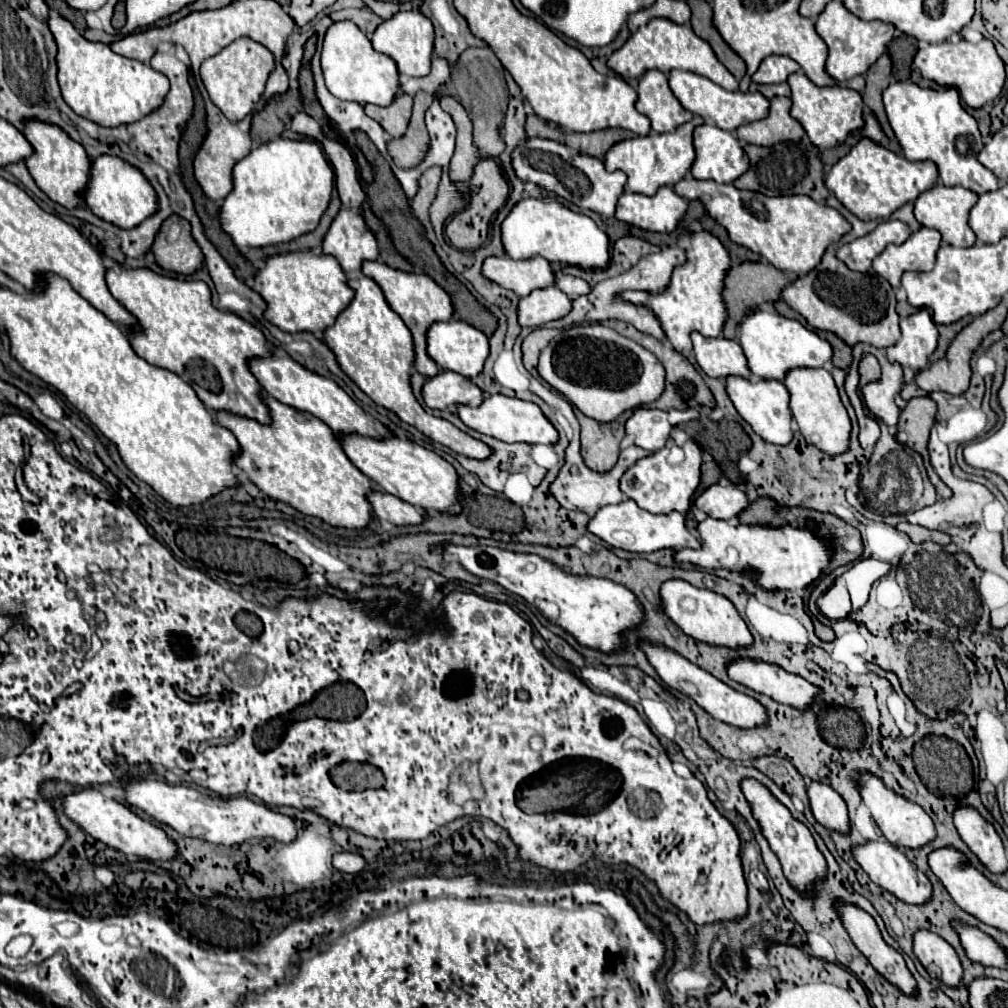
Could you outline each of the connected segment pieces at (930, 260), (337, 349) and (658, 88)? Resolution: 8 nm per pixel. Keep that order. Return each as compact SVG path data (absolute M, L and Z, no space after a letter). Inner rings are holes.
M921 227L901 247L887 245L885 251L873 259L873 269L877 275L887 279L893 289L897 289L901 275L905 271L931 271L933 269L939 243L941 243L939 231Z
M365 275L347 277L347 285L355 291L353 301L349 303L347 309L343 309L337 315L335 323L323 331L323 343L335 353L339 367L377 405L393 411L401 421L417 427L429 439L447 445L451 451L467 457L475 459L489 457L491 449L485 443L459 431L449 421L425 413L423 407L413 397L409 385L409 367L413 363L413 339L401 317L387 305L379 285Z
M657 69L645 71L639 79L635 109L651 119L651 129L657 133L669 133L693 117L671 93L665 73Z

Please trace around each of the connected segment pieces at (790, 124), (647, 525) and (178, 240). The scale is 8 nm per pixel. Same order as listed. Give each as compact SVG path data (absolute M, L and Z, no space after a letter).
M773 97L769 115L759 121L751 121L747 125L741 125L735 135L743 143L753 145L775 145L779 141L799 141L805 131L797 119L789 115L791 99L789 97Z
M631 499L621 501L617 505L601 507L595 513L595 517L591 517L591 521L587 525L587 531L601 537L611 547L619 547L619 549L633 551L633 553L651 553L651 551L659 551L659 549L683 549L683 547L697 549L701 545L685 529L685 517L681 513L671 511L667 515L653 515L649 511L639 509L637 503L631 501Z
M179 215L163 221L149 251L165 271L191 275L203 267L203 255L189 235L189 223Z

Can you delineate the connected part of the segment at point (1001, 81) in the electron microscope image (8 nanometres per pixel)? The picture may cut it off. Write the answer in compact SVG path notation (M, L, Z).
M981 39L975 45L969 41L959 41L959 43L945 41L939 45L921 47L913 59L913 65L921 71L921 75L925 79L957 89L961 99L969 107L983 107L983 105L993 104L1001 94L1006 82L1004 62L997 55L995 45L989 39Z

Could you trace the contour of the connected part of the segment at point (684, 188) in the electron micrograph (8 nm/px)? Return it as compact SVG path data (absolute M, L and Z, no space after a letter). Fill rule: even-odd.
M689 173L673 185L673 191L685 199L699 199L709 215L727 229L733 243L759 253L779 271L793 273L797 277L819 265L825 249L851 231L851 223L837 209L821 205L807 195L765 197L761 193L735 189L731 183L699 181Z

